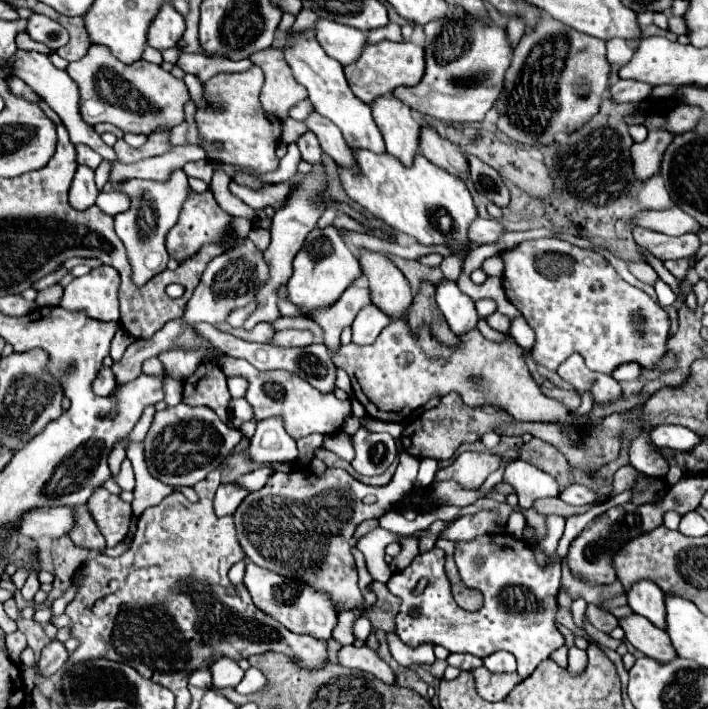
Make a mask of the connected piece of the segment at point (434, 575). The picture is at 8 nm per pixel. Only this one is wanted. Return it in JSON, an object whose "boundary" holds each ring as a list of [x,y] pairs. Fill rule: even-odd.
{"boundary":[[[550,515],[546,523],[555,523],[549,526],[547,535],[540,542],[540,550],[550,558],[546,566],[536,562],[536,552],[526,542],[522,544],[508,534],[490,534],[486,538],[476,538],[474,542],[456,542],[454,560],[464,584],[485,595],[484,606],[478,612],[460,608],[452,598],[450,582],[444,574],[446,554],[440,548],[418,554],[408,568],[394,572],[386,586],[402,600],[400,612],[396,614],[398,638],[408,646],[420,646],[432,640],[432,644],[440,644],[450,652],[468,652],[478,658],[506,650],[516,656],[520,678],[528,678],[552,650],[564,644],[564,636],[556,624],[556,596],[560,592],[560,560],[556,558],[556,549],[564,532],[565,518]],[[420,578],[428,578],[428,586],[422,594],[412,596],[412,588]],[[412,608],[418,610],[416,618],[410,616]]]}

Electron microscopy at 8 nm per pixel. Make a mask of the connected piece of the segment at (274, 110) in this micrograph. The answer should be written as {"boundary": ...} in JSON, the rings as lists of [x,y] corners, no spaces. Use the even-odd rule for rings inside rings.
{"boundary":[[[266,48],[258,54],[252,54],[250,60],[264,70],[266,82],[260,94],[264,112],[280,120],[286,120],[290,108],[296,106],[300,100],[308,98],[306,88],[294,80],[282,50]]]}

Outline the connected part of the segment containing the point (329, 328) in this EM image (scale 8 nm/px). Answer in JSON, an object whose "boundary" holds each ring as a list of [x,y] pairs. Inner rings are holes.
{"boundary":[[[350,286],[334,304],[312,310],[310,318],[324,328],[325,344],[331,351],[338,350],[343,329],[351,326],[358,312],[368,304],[372,304],[370,290]]]}

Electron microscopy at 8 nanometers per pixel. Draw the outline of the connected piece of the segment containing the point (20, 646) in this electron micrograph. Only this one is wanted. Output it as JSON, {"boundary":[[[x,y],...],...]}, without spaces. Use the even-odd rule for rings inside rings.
{"boundary":[[[20,630],[12,632],[12,634],[6,636],[6,646],[12,652],[12,660],[18,660],[20,652],[26,648],[26,636]]]}

